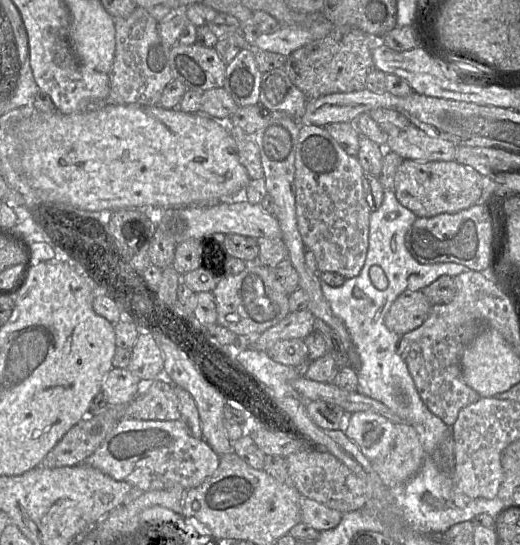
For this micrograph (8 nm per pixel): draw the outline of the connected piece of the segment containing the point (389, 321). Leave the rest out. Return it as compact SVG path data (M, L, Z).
M405 290L393 302L385 317L387 328L399 336L420 327L433 305L422 291Z

